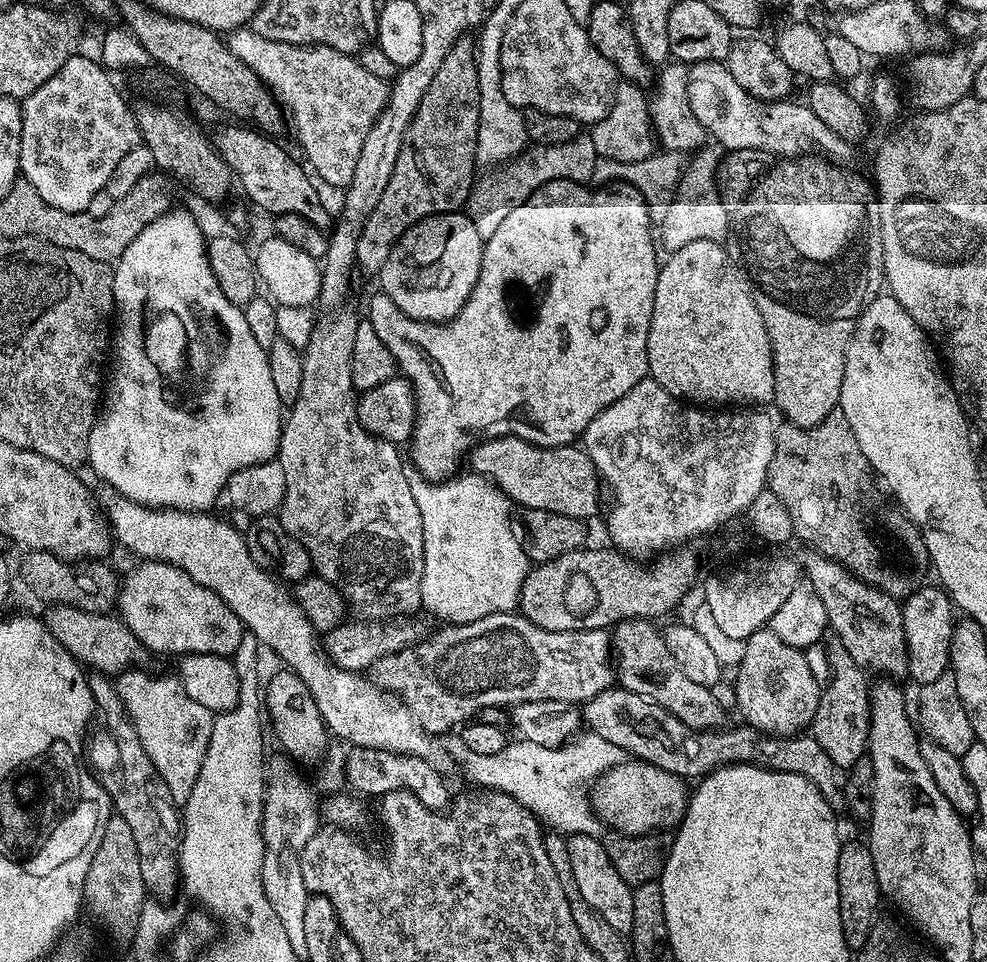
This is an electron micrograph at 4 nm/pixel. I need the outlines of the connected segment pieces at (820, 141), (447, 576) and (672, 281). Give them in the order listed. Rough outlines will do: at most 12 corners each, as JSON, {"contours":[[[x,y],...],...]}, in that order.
{"contours":[[[727,63],[691,65],[690,109],[728,152],[819,154],[853,145],[807,103],[760,100]],[[467,475],[408,478],[420,607],[513,611],[530,571],[512,501]],[[718,240],[660,264],[648,376],[692,406],[776,395],[766,322]]]}

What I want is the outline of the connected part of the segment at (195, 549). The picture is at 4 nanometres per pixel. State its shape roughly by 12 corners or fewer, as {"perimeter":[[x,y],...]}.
{"perimeter":[[112,498],[141,561],[212,590],[337,741],[431,757],[403,700],[324,653],[293,593],[208,512]]}

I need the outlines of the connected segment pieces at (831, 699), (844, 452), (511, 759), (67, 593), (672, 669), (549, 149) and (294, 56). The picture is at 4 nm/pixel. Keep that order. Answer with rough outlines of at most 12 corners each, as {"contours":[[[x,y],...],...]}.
{"contours":[[[829,635],[810,734],[847,770],[868,751],[865,669]],[[837,410],[774,450],[797,541],[903,598],[926,542]],[[589,731],[557,748],[516,738],[445,754],[477,789],[541,825],[596,836],[590,786],[626,753]],[[23,553],[20,576],[45,605],[108,614],[121,577],[108,562]],[[622,620],[610,640],[619,687],[701,730],[726,712],[686,678],[652,620]],[[588,134],[530,146],[473,181],[466,214],[487,239],[546,182],[591,183]],[[270,41],[228,49],[272,89],[308,159],[347,188],[389,85],[355,55]]]}

